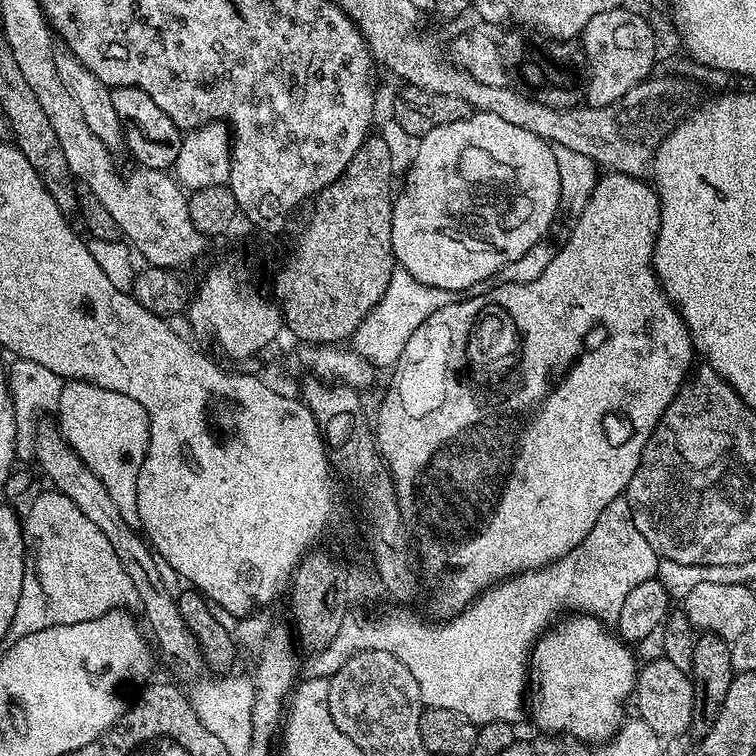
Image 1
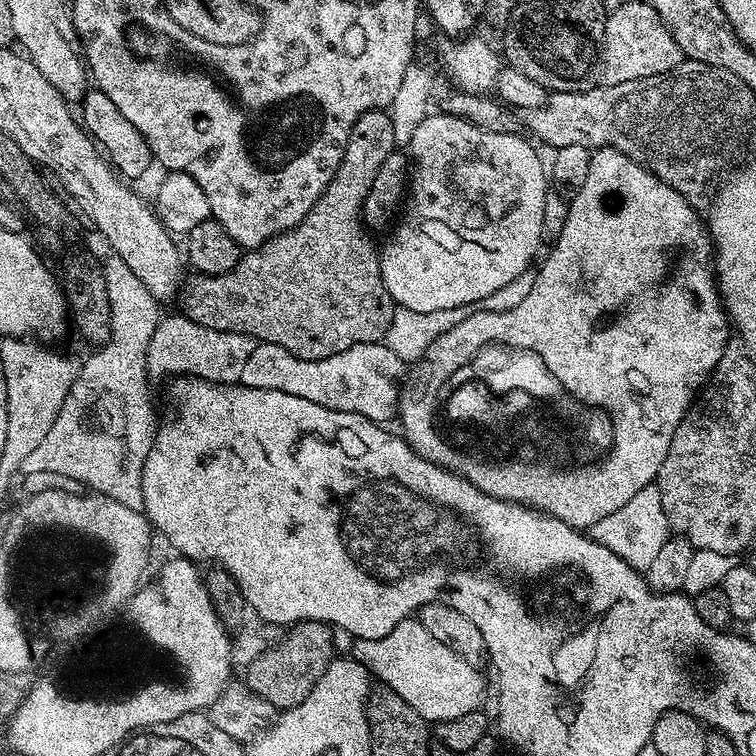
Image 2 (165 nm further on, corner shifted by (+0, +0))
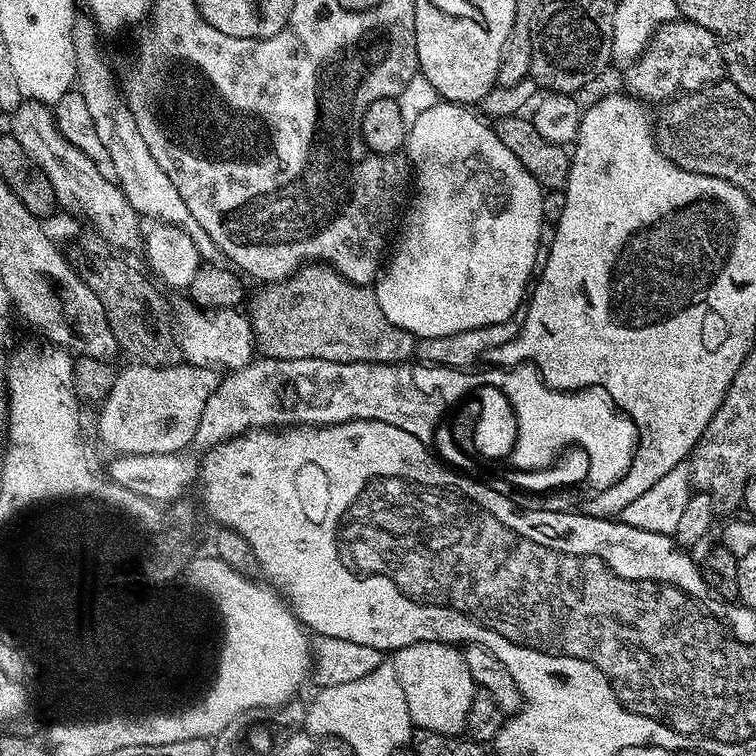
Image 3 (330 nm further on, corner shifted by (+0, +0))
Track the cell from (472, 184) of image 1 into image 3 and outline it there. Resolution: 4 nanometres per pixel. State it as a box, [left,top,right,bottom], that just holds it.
[374,102,546,340]

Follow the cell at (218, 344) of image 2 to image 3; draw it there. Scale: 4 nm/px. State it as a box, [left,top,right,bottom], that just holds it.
[99,362,221,456]

